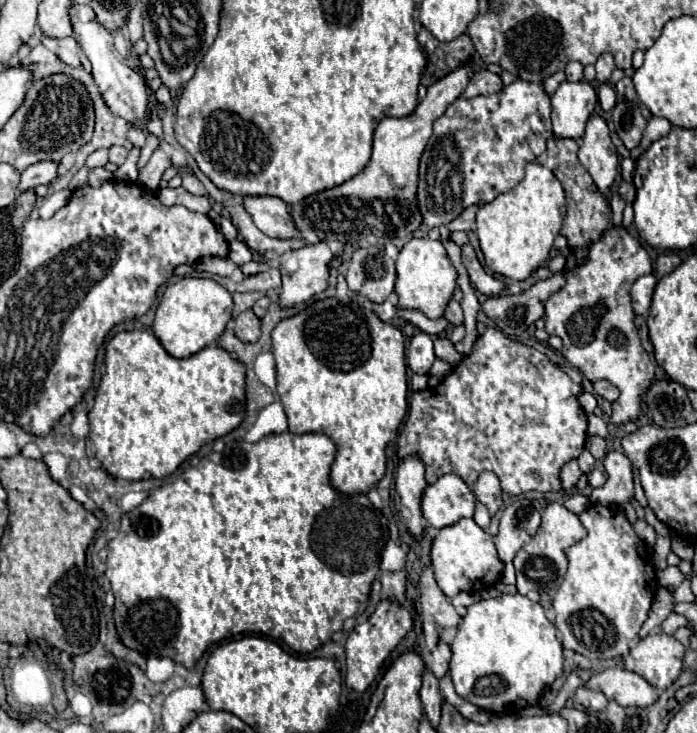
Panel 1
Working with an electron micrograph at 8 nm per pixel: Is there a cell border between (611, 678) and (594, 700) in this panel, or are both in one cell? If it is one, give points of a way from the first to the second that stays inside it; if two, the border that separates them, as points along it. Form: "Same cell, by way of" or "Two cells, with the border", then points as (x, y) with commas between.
Two cells, with the border (583, 686), (587, 687), (588, 689), (593, 689), (594, 691), (600, 691), (600, 693), (603, 693), (609, 700)

